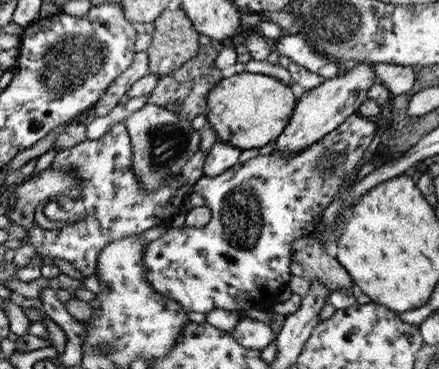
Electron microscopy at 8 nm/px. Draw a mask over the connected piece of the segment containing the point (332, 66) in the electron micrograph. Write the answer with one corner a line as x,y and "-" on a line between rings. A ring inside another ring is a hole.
289,35
279,38
274,49
279,56
291,58
297,66
303,66
315,74
319,74
326,79
333,78
337,75
337,64
329,58
321,56
313,46
309,46
299,35

